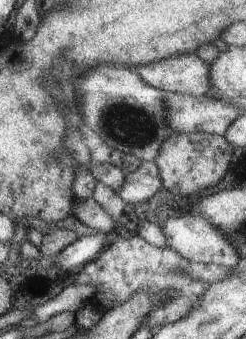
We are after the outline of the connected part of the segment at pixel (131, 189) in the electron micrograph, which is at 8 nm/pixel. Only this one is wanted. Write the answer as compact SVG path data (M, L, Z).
M142 160L142 165L134 173L125 176L120 189L115 193L129 207L138 202L146 203L157 191L164 192L158 166L155 162Z

